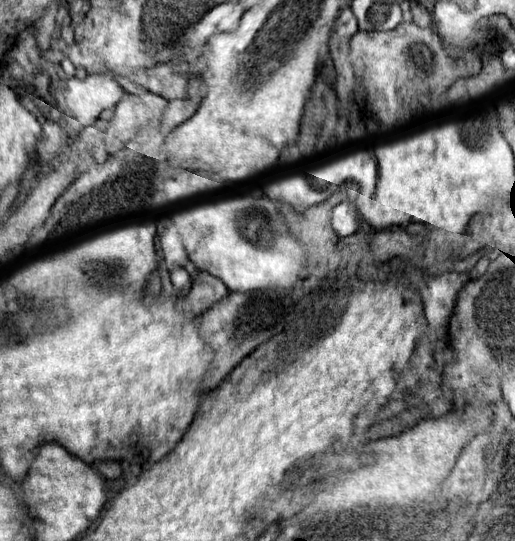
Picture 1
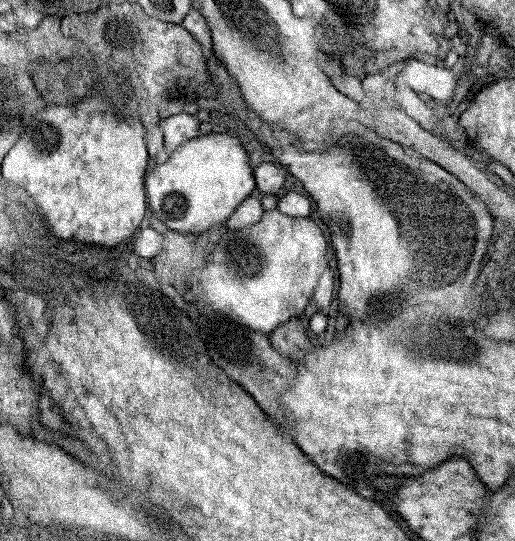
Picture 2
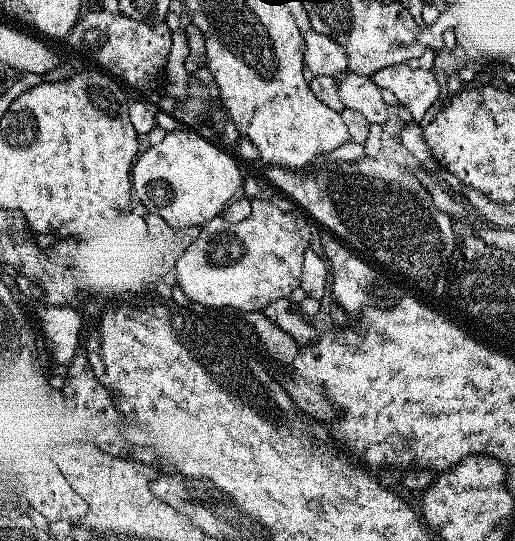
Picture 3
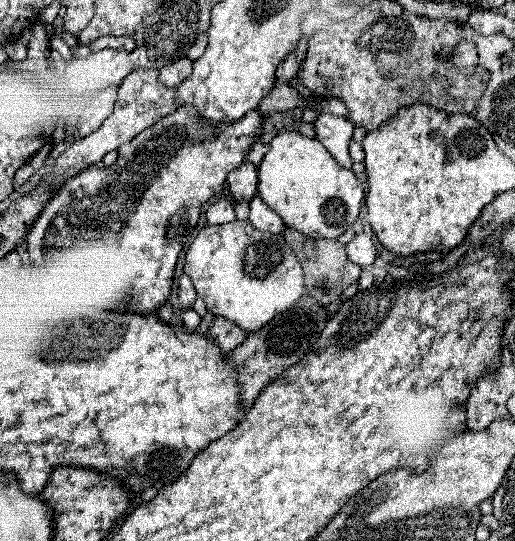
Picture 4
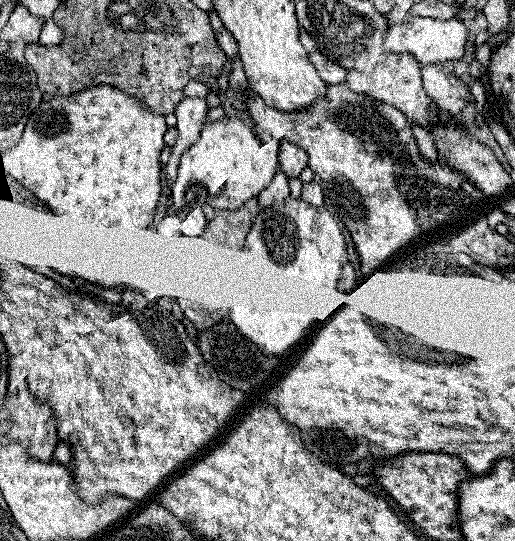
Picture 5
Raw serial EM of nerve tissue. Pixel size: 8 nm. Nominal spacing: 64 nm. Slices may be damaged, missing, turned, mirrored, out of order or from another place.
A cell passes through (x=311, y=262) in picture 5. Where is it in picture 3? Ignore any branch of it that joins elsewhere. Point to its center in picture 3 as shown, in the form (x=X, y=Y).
(x=243, y=265)

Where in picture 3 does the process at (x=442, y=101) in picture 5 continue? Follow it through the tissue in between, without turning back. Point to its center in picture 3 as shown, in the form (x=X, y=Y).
(x=358, y=93)

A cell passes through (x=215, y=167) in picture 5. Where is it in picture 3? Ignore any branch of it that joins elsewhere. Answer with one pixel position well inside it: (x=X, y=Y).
(x=187, y=181)

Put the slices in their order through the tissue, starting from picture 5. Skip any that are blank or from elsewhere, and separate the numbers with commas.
5, 4, 2, 1, 3

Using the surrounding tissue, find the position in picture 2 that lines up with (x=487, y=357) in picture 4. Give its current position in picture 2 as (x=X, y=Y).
(x=22, y=350)

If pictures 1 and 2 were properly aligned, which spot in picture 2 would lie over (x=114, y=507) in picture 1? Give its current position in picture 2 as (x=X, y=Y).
(x=388, y=517)

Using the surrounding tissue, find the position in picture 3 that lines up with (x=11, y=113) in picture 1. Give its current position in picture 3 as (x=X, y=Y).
(x=453, y=118)

